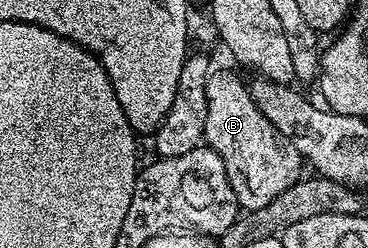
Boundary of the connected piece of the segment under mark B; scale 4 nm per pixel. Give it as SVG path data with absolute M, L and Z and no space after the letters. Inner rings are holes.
M212 69L205 84L205 100L209 100L209 116L205 116L203 136L206 145L215 150L225 164L227 179L237 196L240 211L265 208L269 200L277 200L277 196L281 196L285 188L299 181L305 170L303 158L297 152L297 148L293 148L293 144L285 140L285 136L281 136L281 132L257 108L246 81L243 83L231 70Z

